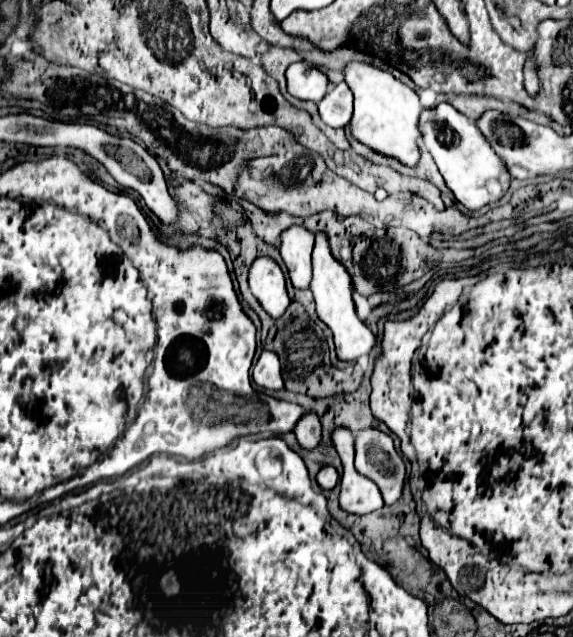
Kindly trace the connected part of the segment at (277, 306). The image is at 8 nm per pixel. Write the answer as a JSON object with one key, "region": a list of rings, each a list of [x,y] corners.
{"region":[[[258,258],[250,268],[250,290],[260,306],[274,318],[282,318],[290,306],[286,282],[280,266],[270,258]]]}

